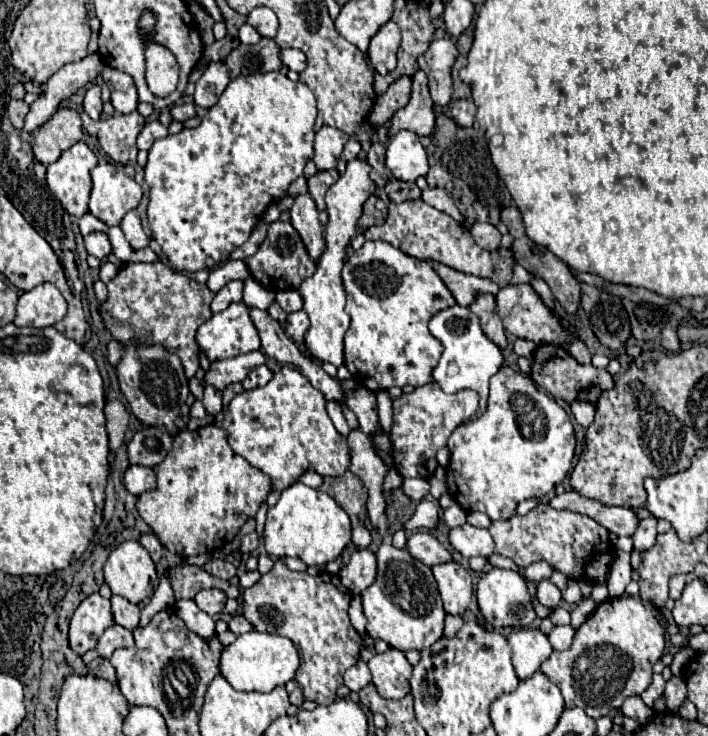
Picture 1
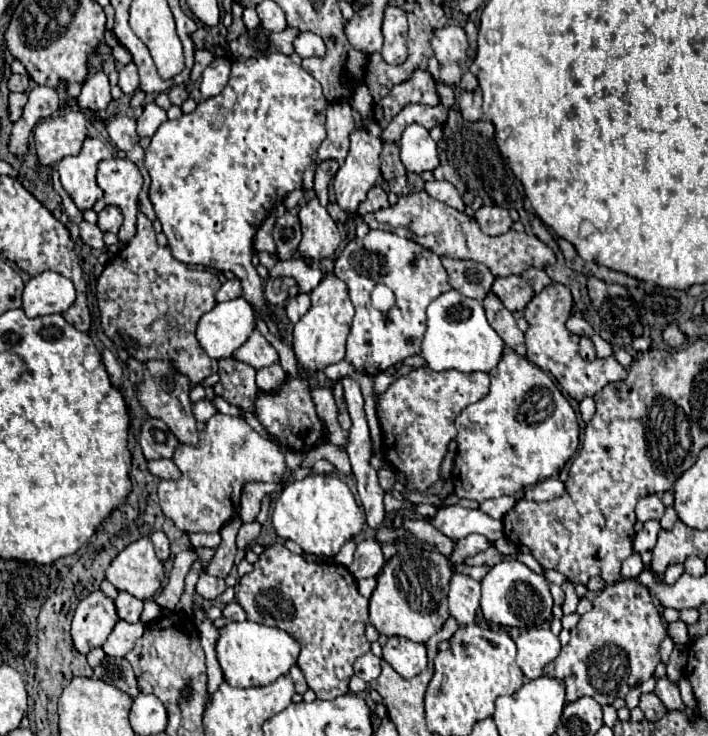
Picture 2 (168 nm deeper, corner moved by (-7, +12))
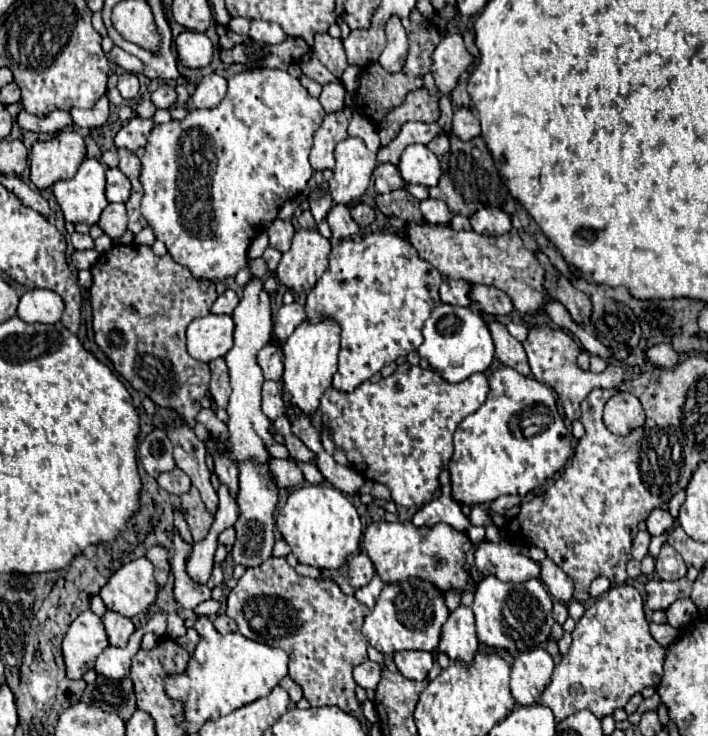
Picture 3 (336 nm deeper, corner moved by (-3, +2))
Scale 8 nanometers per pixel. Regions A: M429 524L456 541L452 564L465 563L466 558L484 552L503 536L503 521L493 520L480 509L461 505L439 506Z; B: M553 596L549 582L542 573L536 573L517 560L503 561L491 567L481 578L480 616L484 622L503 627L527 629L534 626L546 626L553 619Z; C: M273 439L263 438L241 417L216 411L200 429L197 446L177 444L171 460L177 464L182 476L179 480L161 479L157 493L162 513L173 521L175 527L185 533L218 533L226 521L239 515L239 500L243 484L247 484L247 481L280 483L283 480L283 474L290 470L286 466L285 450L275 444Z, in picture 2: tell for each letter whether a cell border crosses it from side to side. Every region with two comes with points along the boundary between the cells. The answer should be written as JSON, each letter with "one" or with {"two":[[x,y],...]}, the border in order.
{"A":{"two":[[456,541],[470,533],[477,532],[481,533],[491,543]]},"B":"one","C":"one"}

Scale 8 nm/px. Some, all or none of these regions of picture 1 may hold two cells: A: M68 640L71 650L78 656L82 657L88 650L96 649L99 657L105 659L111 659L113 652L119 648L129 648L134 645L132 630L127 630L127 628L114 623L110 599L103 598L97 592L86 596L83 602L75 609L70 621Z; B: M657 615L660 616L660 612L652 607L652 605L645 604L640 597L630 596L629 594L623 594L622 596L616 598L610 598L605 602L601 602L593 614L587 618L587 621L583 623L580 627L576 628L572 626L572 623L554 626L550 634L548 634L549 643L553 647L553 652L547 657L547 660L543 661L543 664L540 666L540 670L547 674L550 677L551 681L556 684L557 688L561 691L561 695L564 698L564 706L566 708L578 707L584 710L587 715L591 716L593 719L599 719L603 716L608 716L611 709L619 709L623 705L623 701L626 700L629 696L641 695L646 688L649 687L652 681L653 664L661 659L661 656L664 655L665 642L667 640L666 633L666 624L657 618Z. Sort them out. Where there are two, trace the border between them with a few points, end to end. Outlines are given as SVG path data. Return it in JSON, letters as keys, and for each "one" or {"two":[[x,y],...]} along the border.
{"A":{"two":[[114,623],[98,638],[95,644],[96,648]]},"B":{"two":[[577,628],[572,642],[567,649],[553,651]]}}

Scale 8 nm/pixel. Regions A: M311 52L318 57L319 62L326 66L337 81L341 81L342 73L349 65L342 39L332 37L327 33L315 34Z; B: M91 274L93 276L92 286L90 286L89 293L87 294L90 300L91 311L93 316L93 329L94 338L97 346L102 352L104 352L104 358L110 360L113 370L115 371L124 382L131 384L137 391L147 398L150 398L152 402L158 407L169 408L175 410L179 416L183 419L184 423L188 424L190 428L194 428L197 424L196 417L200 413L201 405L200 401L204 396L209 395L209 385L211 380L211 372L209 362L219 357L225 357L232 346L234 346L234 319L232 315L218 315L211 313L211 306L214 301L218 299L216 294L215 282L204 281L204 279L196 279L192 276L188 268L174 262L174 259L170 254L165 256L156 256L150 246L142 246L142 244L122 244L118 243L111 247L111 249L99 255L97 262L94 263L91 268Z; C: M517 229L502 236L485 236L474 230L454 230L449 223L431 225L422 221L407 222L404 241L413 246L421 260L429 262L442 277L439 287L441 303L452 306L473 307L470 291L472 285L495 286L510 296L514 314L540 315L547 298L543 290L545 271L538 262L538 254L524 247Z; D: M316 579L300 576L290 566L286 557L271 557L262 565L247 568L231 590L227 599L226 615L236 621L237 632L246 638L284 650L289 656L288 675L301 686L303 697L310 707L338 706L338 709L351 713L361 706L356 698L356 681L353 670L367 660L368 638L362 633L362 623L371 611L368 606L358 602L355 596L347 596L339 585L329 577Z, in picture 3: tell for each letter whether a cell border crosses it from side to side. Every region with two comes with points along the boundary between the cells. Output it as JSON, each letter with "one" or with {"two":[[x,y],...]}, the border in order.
{"A":"one","B":{"two":[[210,313],[196,317],[185,329],[187,351],[196,359],[208,363]]},"C":{"two":[[443,276],[465,279],[472,284]]},"D":"one"}

